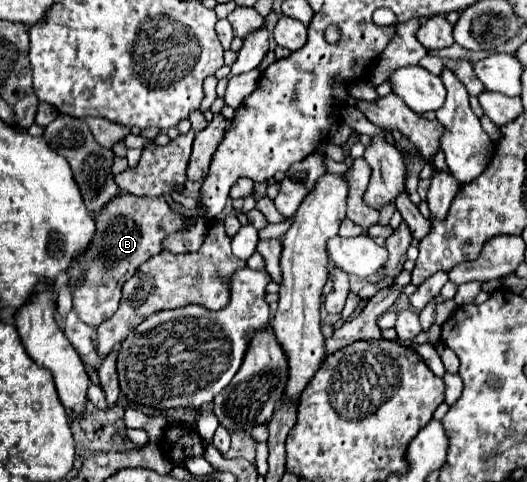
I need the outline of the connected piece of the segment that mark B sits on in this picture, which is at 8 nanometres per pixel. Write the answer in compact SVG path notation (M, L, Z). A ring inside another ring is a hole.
M125 194L109 202L95 216L95 222L97 222L97 230L91 246L75 260L75 264L67 272L71 284L83 282L73 290L73 308L77 316L93 328L97 328L103 320L115 314L121 300L123 284L135 274L135 270L143 262L159 254L161 240L167 234L183 228L187 220L175 214L163 196L135 198L131 194Z

